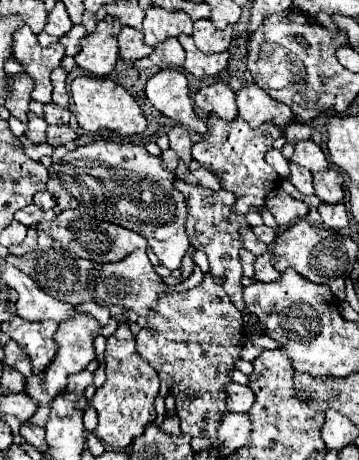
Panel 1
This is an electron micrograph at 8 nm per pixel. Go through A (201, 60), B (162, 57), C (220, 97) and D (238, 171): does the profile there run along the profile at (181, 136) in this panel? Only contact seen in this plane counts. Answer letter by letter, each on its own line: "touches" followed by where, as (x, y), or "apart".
A: apart
B: apart
C: apart
D: touches (190, 149)

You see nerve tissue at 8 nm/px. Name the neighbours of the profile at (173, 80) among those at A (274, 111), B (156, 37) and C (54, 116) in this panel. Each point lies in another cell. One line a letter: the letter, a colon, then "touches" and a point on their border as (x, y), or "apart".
A: apart
B: apart
C: apart

